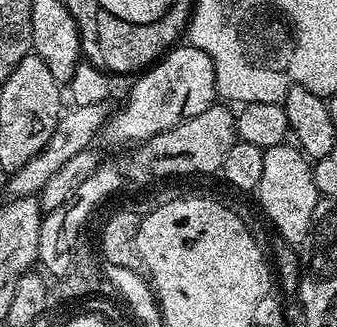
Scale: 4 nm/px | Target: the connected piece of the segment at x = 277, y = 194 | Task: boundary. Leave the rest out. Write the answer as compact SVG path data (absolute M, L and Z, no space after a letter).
M289 142L264 149L263 174L259 178L255 199L261 203L262 214L273 223L272 231L276 235L294 246L304 244L311 230L311 214L315 214L319 199L309 157Z

